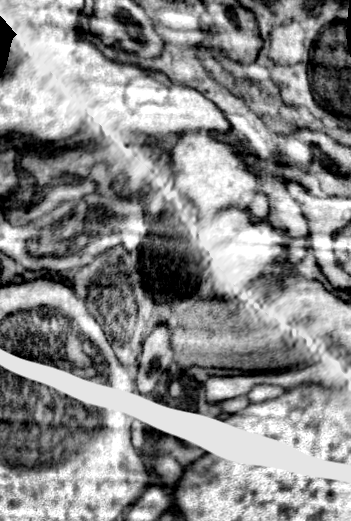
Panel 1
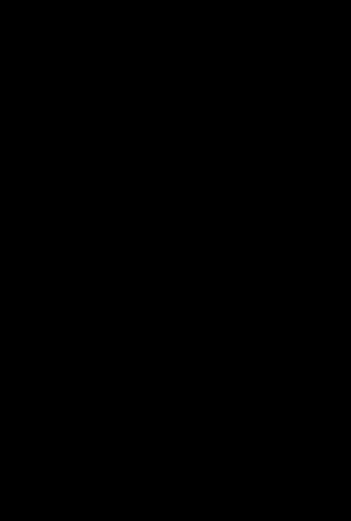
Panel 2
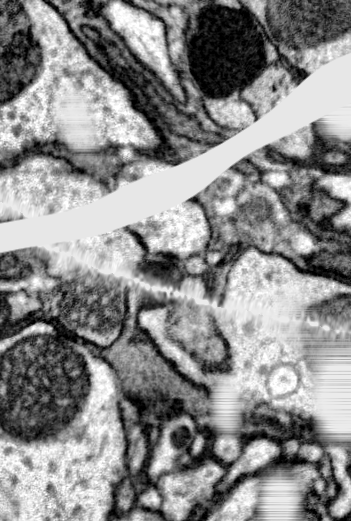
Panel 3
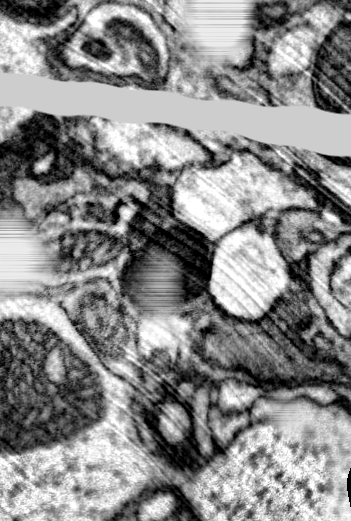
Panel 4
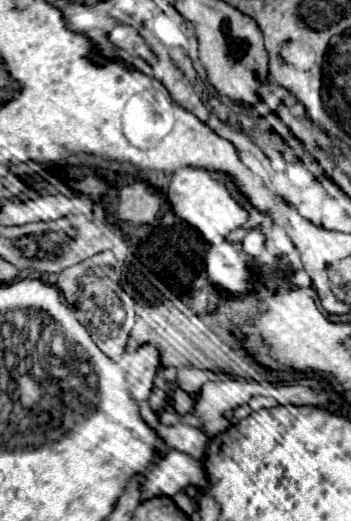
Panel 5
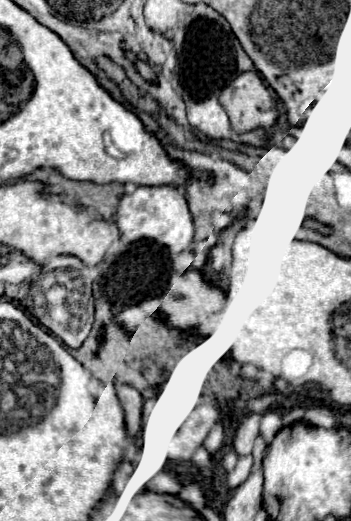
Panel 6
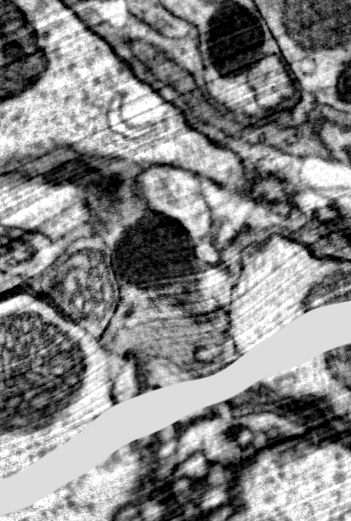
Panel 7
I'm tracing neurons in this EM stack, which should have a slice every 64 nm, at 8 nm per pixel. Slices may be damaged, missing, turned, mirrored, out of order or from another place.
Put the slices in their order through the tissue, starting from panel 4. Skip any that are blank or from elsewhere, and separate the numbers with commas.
4, 1, 5, 7, 6, 3

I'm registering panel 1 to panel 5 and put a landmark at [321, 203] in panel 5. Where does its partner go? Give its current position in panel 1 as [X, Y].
[319, 171]

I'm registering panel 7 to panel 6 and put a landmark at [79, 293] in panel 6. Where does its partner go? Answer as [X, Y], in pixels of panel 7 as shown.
[97, 275]

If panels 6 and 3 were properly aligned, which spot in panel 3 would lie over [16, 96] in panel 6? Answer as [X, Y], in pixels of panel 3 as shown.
[20, 68]

